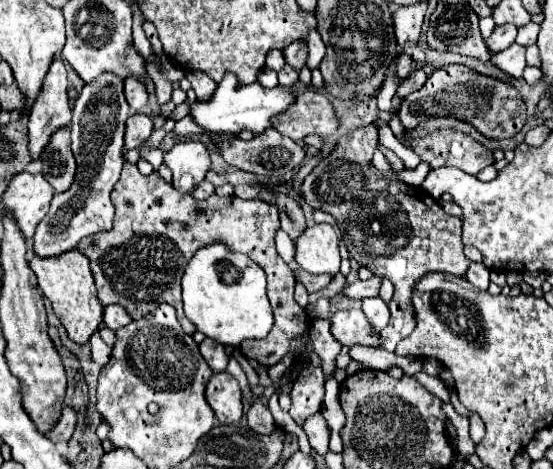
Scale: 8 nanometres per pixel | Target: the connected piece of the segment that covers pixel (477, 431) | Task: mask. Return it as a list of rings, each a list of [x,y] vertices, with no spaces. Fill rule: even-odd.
[[[474,411],[468,413],[468,419],[470,419],[470,437],[474,443],[480,443],[480,439],[484,437],[484,423]]]

